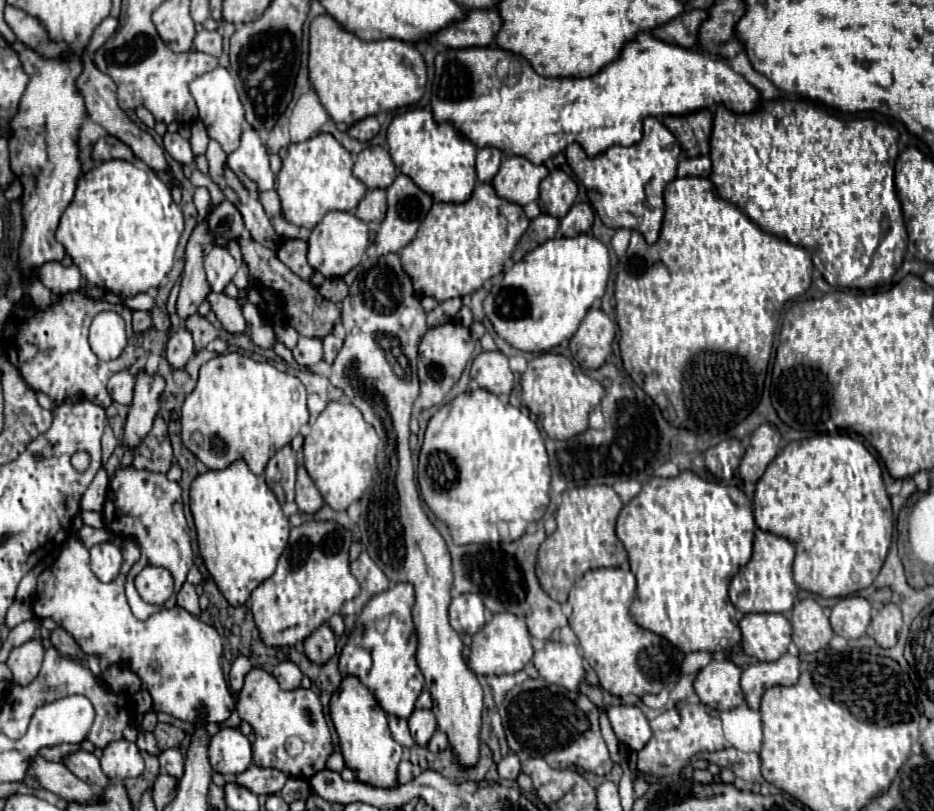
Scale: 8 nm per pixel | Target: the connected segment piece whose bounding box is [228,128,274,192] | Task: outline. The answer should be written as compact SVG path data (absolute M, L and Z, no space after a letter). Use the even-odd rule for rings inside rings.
M254 128L242 132L242 142L236 152L228 156L228 164L244 180L250 178L256 184L258 192L274 188L274 174L268 162L268 150L260 140L260 134Z

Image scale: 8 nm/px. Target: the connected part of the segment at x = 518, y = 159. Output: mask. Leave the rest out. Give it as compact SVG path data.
M510 156L504 158L502 168L492 178L492 186L500 198L524 206L538 200L538 188L546 172L546 166L530 164L530 160L522 156Z

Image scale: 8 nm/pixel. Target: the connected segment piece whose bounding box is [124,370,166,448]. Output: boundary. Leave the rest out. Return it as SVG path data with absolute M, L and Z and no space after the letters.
M144 370L136 376L136 388L134 388L134 400L128 410L128 418L124 424L124 444L128 448L134 448L146 432L150 432L154 416L160 408L160 394L164 392L166 380L160 374L146 374Z

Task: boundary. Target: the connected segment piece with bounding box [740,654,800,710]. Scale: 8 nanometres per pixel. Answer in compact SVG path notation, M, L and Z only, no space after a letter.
M784 654L776 662L754 662L742 672L742 692L744 700L752 710L760 708L760 698L764 690L778 686L778 684L796 684L800 676L798 658L792 654Z

